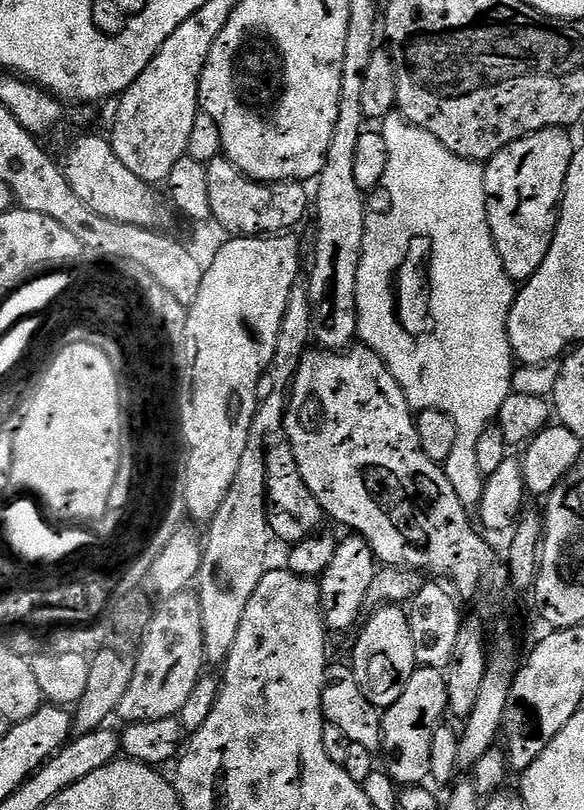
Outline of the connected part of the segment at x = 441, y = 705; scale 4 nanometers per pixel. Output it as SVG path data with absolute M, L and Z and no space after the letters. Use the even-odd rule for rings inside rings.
M416 667L414 674L410 674L410 682L406 682L406 690L402 690L398 702L382 712L382 757L388 763L388 775L397 785L420 786L431 777L430 746L434 743L434 734L445 723L444 716L448 715L447 675L439 668Z

